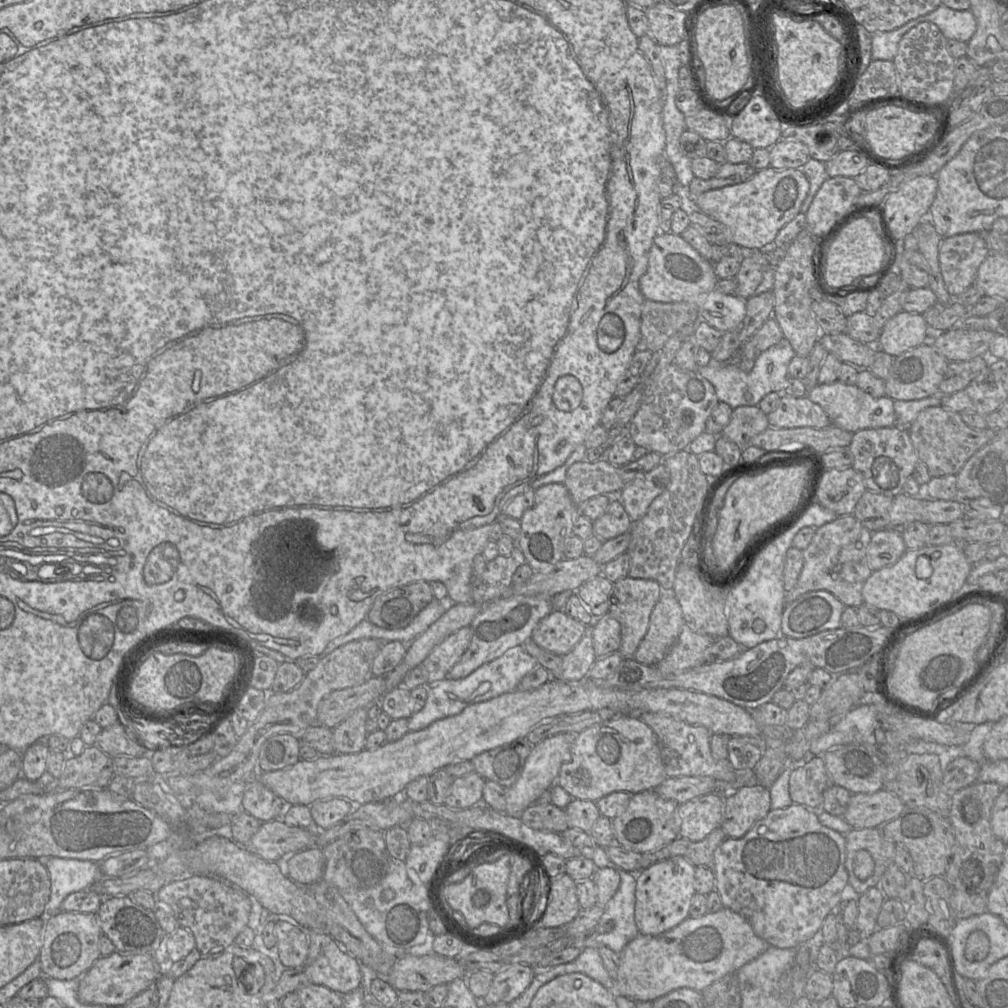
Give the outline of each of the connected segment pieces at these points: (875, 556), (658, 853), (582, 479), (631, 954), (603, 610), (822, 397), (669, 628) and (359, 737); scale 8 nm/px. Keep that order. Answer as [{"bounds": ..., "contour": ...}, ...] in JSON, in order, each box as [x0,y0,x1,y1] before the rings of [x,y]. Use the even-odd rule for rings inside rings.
[{"bounds":[867,529,907,571],"contour":[[[880,529],[872,532],[867,548],[867,562],[873,571],[893,565],[907,548],[900,532]]]},{"bounds":[641,827,726,873],"contour":[[[720,827],[699,842],[678,837],[659,850],[642,853],[641,869],[675,856],[681,856],[689,860],[695,867],[704,866],[714,873],[714,851],[726,838],[726,834]]]},{"bounds":[564,452,664,506],"contour":[[[648,452],[638,460],[631,461],[622,466],[613,465],[607,459],[599,459],[595,462],[583,460],[570,466],[566,472],[564,485],[577,506],[597,495],[610,495],[614,497],[636,478],[654,469],[663,459],[664,457],[659,453]]]},{"bounds":[614,908,770,1002],"contour":[[[727,908],[716,913],[706,913],[700,918],[686,918],[675,928],[660,935],[639,934],[619,953],[620,966],[614,980],[614,994],[635,1002],[655,1001],[674,990],[689,988],[702,992],[727,974],[738,971],[745,964],[763,954],[770,945],[758,937],[751,925],[739,914]]]},{"bounds":[576,575,613,619],"contour":[[[598,575],[576,590],[577,595],[595,619],[608,613],[613,584],[603,575]]]},{"bounds":[807,381,896,434],"contour":[[[839,381],[831,384],[817,384],[807,396],[824,410],[832,425],[853,434],[864,429],[896,425],[894,400],[887,396],[874,398],[856,385],[845,385]]]},{"bounds":[633,590,685,666],"contour":[[[661,590],[649,620],[646,635],[633,658],[648,666],[657,666],[675,644],[685,624],[674,590]]]},{"bounds":[332,707,368,753],"contour":[[[368,707],[358,708],[332,729],[334,753],[358,753],[365,749],[367,710]]]}]

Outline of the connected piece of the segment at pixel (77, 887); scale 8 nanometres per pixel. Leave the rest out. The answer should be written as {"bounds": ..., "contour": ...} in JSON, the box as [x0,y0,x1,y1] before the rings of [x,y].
{"bounds":[40,857,103,917],"contour":[[[40,857],[51,881],[51,894],[44,909],[44,917],[60,911],[65,898],[71,893],[89,890],[103,877],[100,863],[59,857]]]}

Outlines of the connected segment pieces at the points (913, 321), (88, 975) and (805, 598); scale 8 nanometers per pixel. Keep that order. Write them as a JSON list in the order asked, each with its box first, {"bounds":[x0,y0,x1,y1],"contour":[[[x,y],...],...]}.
[{"bounds":[877,311,927,357],"contour":[[[901,311],[882,328],[877,348],[898,357],[927,342],[927,327],[921,314]]]},{"bounds":[77,953,162,1007],"contour":[[[119,953],[100,957],[80,978],[77,997],[86,1005],[123,1007],[128,1001],[154,985],[162,975],[162,968],[150,954]]]},{"bounds":[781,590,845,639],"contour":[[[820,590],[805,593],[784,608],[781,634],[802,639],[841,627],[845,605],[832,593]]]}]

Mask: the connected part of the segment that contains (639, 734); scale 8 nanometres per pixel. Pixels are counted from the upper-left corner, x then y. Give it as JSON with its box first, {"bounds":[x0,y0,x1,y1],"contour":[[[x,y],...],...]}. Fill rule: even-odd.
{"bounds":[556,714,667,802],"contour":[[[617,714],[576,735],[571,747],[571,760],[561,766],[556,783],[564,788],[573,799],[596,802],[613,792],[624,791],[637,794],[654,790],[667,777],[659,740],[652,728],[639,718],[639,714]]]}

